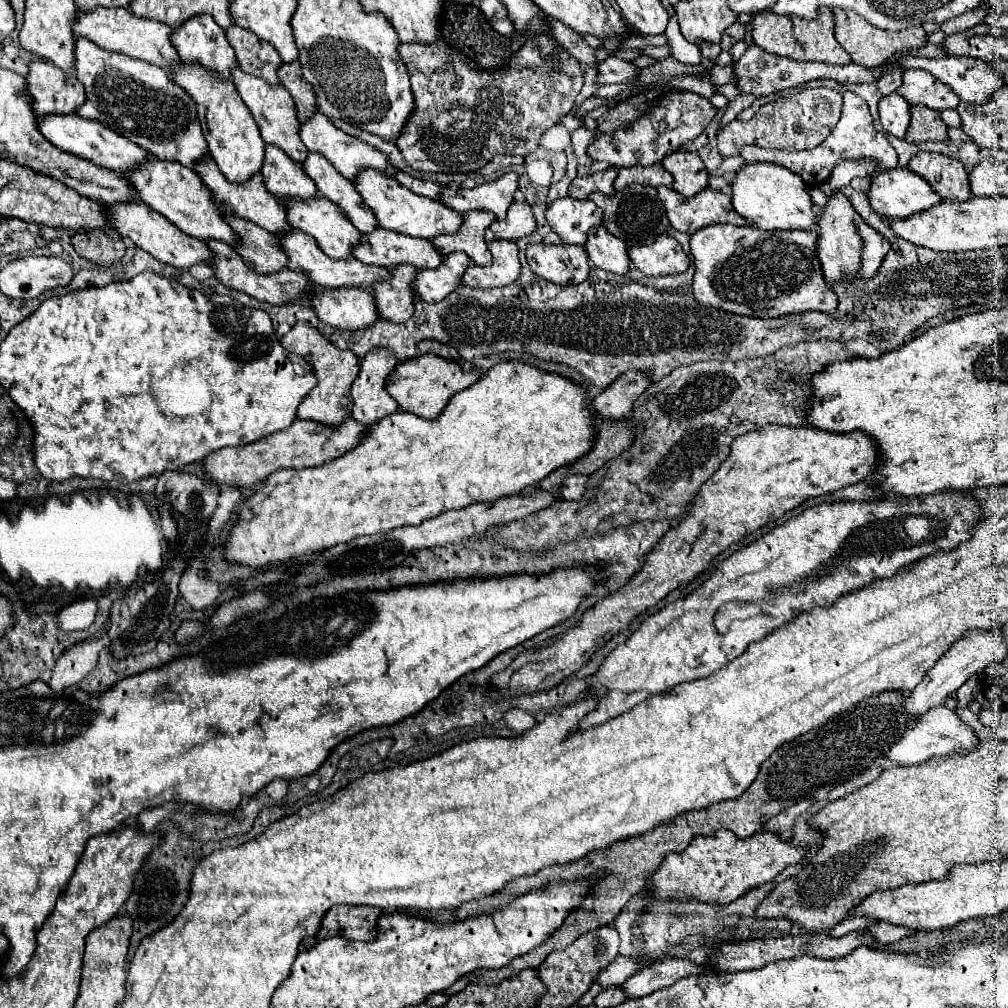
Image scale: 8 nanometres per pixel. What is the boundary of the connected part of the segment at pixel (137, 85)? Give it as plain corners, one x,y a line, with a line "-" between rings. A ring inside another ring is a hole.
76,37
74,55
76,55
76,59
74,59
76,79
86,89
86,101
82,103
82,107
76,109
76,113
80,117
96,119
96,121
104,123
106,127
110,127
112,131
116,131
118,135
130,139
144,151
148,151
160,159
172,159
178,163
184,163
186,167
194,167
194,163
208,153
192,97
182,87
176,87
176,83
172,83
172,79
168,79
168,73
164,69
144,63
140,59
132,59
124,53
106,51
86,37

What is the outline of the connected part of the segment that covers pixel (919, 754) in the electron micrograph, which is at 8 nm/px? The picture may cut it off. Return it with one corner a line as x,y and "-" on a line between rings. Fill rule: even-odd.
940,705
934,707
932,711
926,711
918,719
918,723
912,729
908,729
902,735
902,739
886,751
886,757
890,757
896,765
916,765
936,755
968,755
976,751
978,745
980,739
976,737
976,733
964,721
960,721
960,717
954,711

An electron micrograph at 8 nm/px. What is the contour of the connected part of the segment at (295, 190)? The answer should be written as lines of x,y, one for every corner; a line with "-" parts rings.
266,145
266,155
260,173
264,177
266,189
272,195
298,195
300,199
318,195
312,179
308,179
308,175
300,171
300,165
292,161
284,151
280,151
276,145

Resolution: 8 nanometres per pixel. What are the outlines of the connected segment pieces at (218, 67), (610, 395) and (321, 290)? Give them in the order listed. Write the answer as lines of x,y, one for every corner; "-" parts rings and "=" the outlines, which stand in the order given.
212,15
190,17
172,31
170,41
180,59
202,63
204,67
214,69
224,79
230,79
230,67
238,67
234,61
234,51
226,41
224,29
214,21
=
626,371
616,383
608,385
592,401
592,409
600,419
620,419
620,415
632,413
632,403
646,391
652,383
648,371
=
312,283
308,301
316,317
336,329
356,331
380,319
372,295
364,289
356,287
330,289

